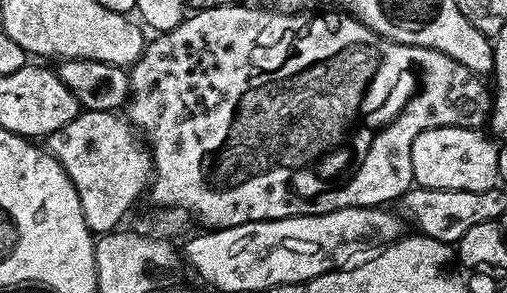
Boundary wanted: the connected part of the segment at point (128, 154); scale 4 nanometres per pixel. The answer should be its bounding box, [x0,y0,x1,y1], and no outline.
[45,110,153,233]

